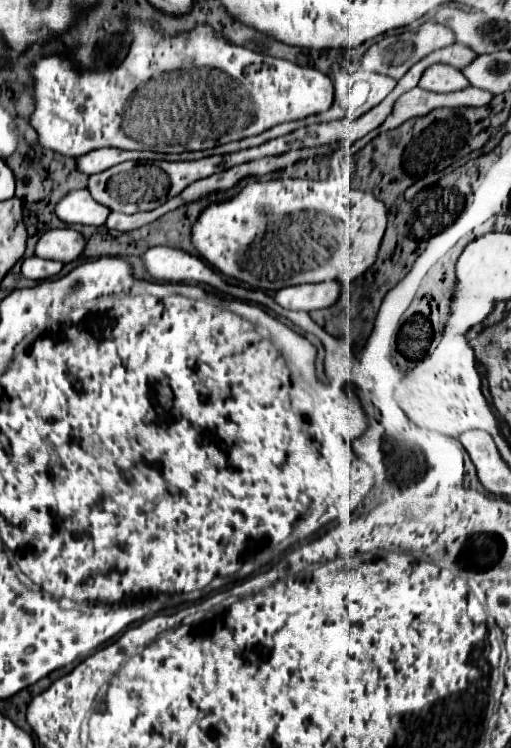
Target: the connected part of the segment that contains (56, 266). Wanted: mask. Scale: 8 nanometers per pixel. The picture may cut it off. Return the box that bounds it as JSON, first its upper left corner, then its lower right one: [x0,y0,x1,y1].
[21,258,63,280]

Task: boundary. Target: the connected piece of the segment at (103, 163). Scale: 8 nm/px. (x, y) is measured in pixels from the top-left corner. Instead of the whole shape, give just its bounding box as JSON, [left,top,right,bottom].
[77,148,149,174]

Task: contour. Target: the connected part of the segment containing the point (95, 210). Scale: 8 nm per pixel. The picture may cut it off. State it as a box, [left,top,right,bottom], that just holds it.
[55,190,109,226]

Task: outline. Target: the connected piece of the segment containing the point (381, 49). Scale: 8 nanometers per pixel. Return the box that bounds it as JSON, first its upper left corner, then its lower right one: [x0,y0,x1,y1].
[361,22,455,80]

